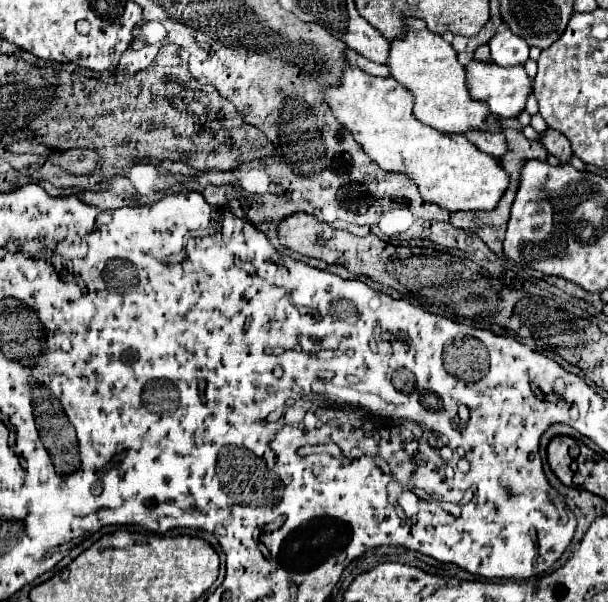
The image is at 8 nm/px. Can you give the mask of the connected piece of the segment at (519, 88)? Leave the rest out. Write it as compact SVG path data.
M471 60L465 66L465 82L469 96L473 100L479 100L489 106L489 110L499 116L499 118L511 118L517 116L525 108L525 98L531 90L531 78L525 74L525 68L521 64L503 68L493 62L481 62L481 60Z

